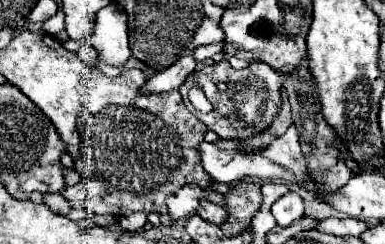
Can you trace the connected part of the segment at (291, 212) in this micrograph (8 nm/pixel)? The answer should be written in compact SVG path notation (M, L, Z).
M289 191L287 195L283 195L281 199L277 199L271 205L271 213L273 213L277 225L283 225L283 227L289 227L293 221L301 219L303 211L305 211L303 199L293 191Z

